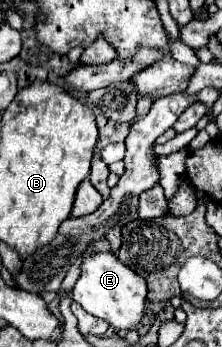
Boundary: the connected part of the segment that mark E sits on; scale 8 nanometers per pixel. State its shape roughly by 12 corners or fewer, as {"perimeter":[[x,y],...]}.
{"perimeter":[[92,253],[72,299],[116,329],[146,313],[146,281]]}

